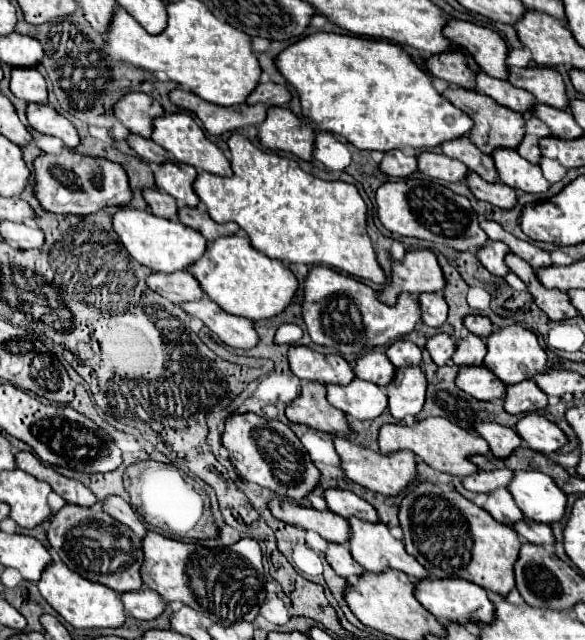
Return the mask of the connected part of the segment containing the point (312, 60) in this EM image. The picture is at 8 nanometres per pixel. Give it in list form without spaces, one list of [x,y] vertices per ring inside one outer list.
[[[315,32],[281,50],[275,66],[297,90],[309,124],[343,136],[359,150],[387,152],[405,146],[427,150],[473,128],[473,120],[445,100],[433,88],[431,76],[391,42]]]

